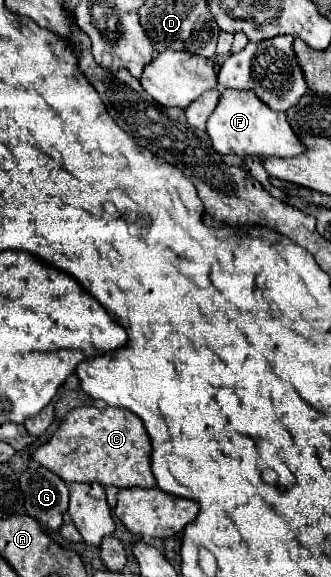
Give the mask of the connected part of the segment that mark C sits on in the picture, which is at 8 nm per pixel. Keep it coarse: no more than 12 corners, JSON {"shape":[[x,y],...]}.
{"shape":[[78,407],[32,459],[66,483],[154,487],[132,411]]}

